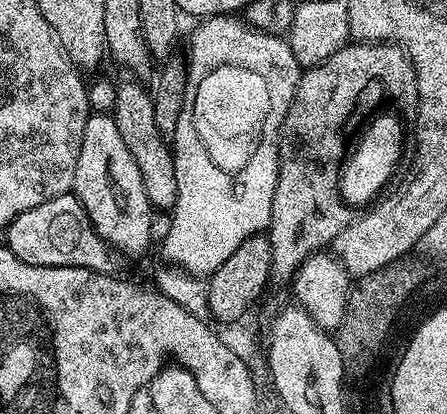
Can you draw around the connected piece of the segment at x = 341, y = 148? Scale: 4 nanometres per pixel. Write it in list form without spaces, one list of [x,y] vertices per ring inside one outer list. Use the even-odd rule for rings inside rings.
[[[348,42],[325,62],[300,75],[295,97],[279,130],[279,173],[271,222],[265,232],[271,241],[271,275],[276,281],[290,281],[305,258],[326,249],[341,230],[351,225],[352,205],[339,192],[340,171],[349,152],[347,135],[363,116],[370,117],[382,100],[392,100],[404,121],[414,121],[419,113],[415,68],[398,44]]]

